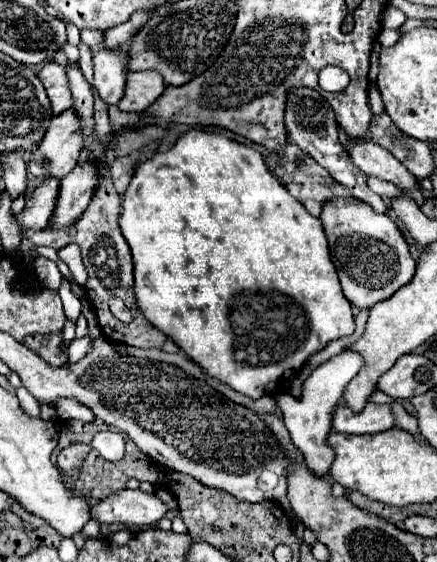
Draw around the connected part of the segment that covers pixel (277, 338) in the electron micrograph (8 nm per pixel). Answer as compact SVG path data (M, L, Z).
M190 129L178 139L178 143L170 151L156 153L152 159L148 159L136 169L122 197L122 207L124 209L120 215L120 229L130 245L132 259L134 259L136 305L138 309L142 309L144 317L158 331L166 333L202 369L206 377L218 379L224 385L228 385L232 391L238 391L250 399L260 399L264 395L274 395L274 393L278 395L286 389L292 375L310 359L310 355L322 351L330 341L354 333L356 325L352 317L352 307L346 301L344 293L340 291L340 281L336 275L336 267L330 259L328 241L320 219L312 217L304 209L304 205L298 199L294 199L276 177L272 177L262 155L256 149L232 141L218 133Z

